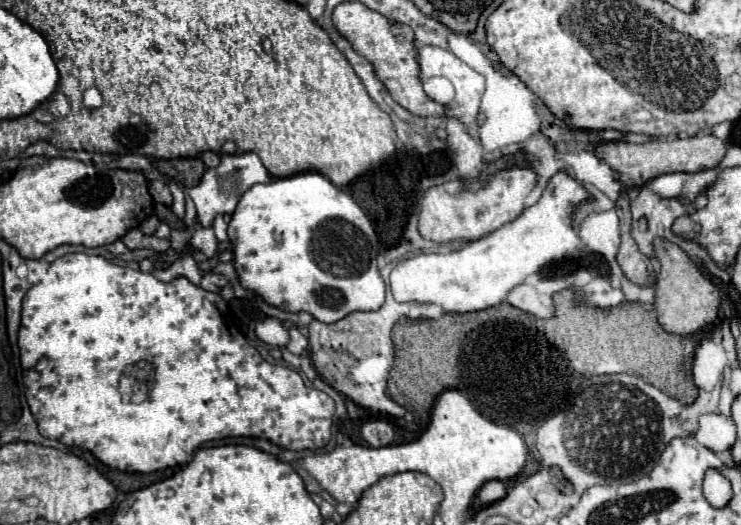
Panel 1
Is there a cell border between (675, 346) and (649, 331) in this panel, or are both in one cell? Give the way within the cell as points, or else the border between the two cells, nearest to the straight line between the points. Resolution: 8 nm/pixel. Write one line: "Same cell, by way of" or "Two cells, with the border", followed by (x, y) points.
Same cell, by way of (660, 341)

